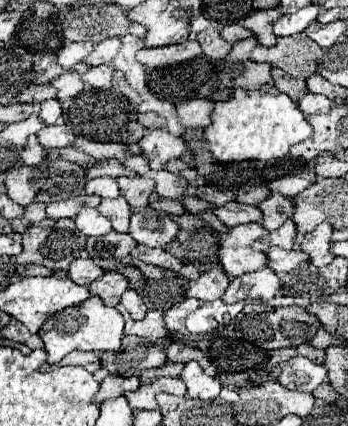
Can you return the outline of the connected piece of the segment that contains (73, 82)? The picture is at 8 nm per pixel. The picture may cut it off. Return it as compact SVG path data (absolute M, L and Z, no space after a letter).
M84 62L80 64L74 64L70 70L64 70L56 80L52 80L50 84L58 90L56 98L62 102L62 100L68 100L68 98L74 98L76 94L80 94L84 90L84 82L82 82L82 74L88 70L88 66Z

